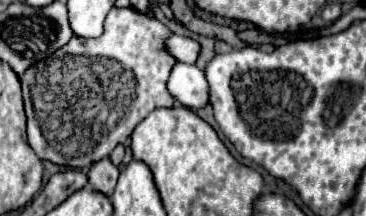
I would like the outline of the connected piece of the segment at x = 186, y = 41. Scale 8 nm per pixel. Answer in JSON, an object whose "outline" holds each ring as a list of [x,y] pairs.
{"outline":[[[171,36],[167,40],[167,46],[169,46],[169,52],[179,62],[185,62],[185,64],[195,64],[199,58],[199,52],[201,52],[201,44],[187,36]]]}

